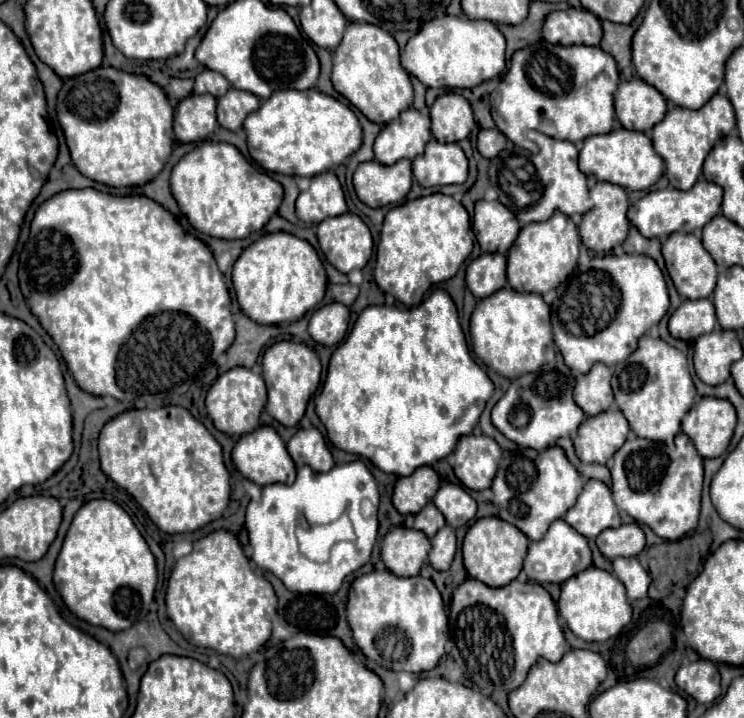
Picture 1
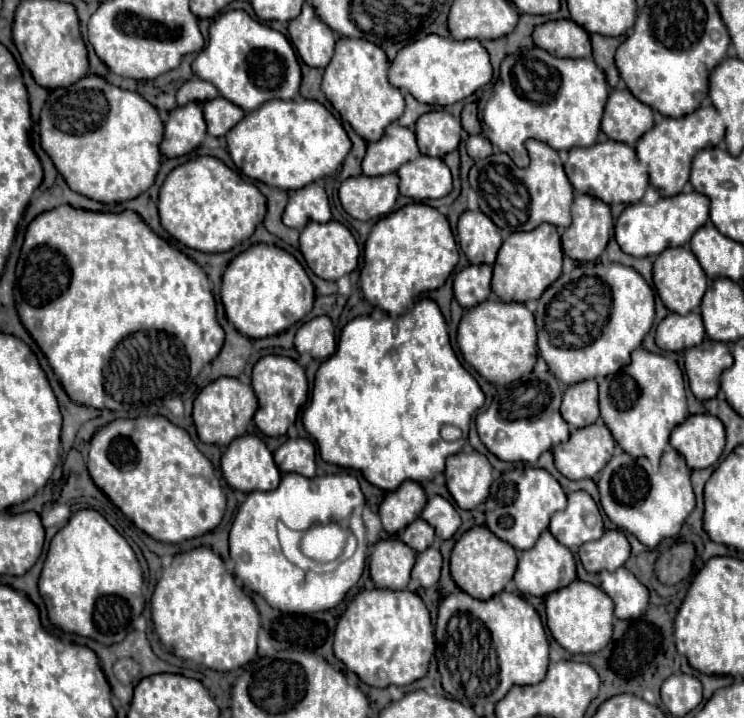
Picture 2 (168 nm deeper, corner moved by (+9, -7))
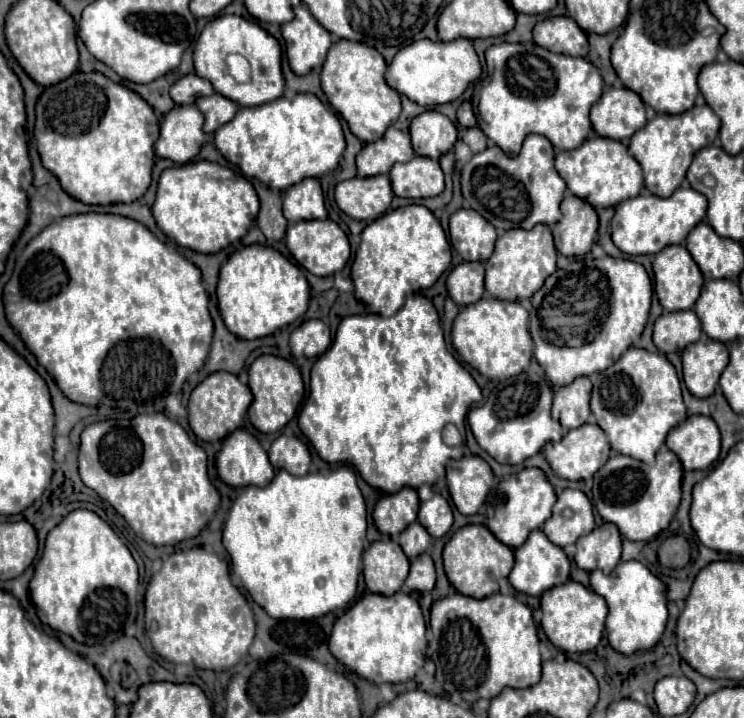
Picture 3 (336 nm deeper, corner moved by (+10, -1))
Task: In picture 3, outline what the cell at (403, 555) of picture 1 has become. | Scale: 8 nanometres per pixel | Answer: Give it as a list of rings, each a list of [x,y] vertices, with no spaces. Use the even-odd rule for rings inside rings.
[[[375,541],[363,555],[363,577],[367,589],[381,595],[397,593],[409,573],[409,557],[395,541]]]

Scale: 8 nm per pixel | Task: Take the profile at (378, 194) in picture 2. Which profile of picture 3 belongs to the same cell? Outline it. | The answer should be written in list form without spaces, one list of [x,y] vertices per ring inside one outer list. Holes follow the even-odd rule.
[[[387,175],[353,177],[335,187],[335,201],[349,217],[373,221],[389,209],[393,201],[393,189]]]

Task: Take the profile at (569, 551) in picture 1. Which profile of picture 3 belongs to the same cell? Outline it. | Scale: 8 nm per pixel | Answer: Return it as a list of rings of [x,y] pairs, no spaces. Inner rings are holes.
[[[537,529],[529,535],[529,539],[521,547],[515,549],[515,567],[509,573],[509,581],[517,591],[539,597],[545,589],[551,589],[569,581],[569,567],[571,563],[565,551],[559,545],[553,545],[549,537],[545,537],[545,533]]]

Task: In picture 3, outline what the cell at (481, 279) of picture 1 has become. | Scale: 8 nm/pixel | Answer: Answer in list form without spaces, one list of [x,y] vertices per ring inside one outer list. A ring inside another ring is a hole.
[[[459,263],[447,277],[447,291],[457,305],[479,301],[485,291],[483,263]]]

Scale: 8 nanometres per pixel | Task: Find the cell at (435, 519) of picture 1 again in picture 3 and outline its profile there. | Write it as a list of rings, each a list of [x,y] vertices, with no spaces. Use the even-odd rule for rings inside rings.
[[[415,521],[413,525],[409,525],[399,535],[399,545],[403,547],[405,555],[409,559],[413,559],[413,557],[417,557],[417,555],[421,555],[421,553],[431,549],[431,537],[429,537],[429,533],[425,533],[425,527]]]

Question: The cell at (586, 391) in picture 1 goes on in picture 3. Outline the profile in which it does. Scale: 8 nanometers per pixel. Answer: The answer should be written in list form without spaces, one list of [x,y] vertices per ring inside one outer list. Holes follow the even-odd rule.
[[[577,377],[571,385],[559,387],[553,399],[553,417],[563,425],[565,431],[587,423],[591,409],[591,381],[589,377]]]

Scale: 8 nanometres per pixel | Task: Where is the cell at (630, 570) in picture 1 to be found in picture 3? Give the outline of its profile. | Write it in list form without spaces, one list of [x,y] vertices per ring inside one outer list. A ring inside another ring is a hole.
[[[621,561],[613,573],[601,573],[601,569],[595,569],[591,573],[591,589],[595,593],[599,593],[601,597],[605,597],[607,607],[609,607],[609,615],[607,615],[607,637],[611,647],[615,647],[617,651],[629,655],[635,653],[639,649],[651,649],[659,637],[663,635],[665,623],[667,623],[667,599],[665,599],[665,587],[663,583],[639,561]]]

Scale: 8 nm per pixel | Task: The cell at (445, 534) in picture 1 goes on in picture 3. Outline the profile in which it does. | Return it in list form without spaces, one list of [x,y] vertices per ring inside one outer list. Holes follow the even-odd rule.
[[[429,553],[411,559],[411,571],[405,585],[411,591],[431,591],[435,587],[435,565]]]

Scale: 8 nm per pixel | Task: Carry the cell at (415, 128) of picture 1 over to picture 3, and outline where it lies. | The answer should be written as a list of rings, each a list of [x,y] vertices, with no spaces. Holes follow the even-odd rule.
[[[391,125],[379,141],[363,145],[361,153],[357,155],[357,171],[359,177],[387,175],[393,163],[407,163],[413,157],[415,151],[409,133]]]

